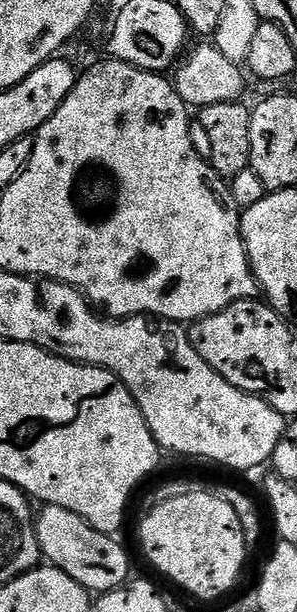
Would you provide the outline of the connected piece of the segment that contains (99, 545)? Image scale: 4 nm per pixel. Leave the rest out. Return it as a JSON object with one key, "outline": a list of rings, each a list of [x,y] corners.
{"outline":[[[45,505],[40,510],[35,515],[37,540],[42,556],[52,566],[67,573],[67,577],[90,593],[104,593],[125,586],[130,575],[129,555],[123,544],[116,543],[118,540],[114,536],[99,533],[99,529],[83,521],[83,517],[59,509],[59,505]]]}

